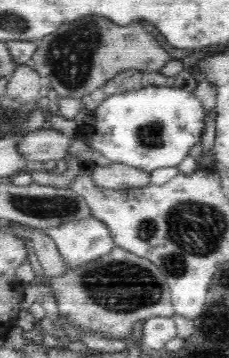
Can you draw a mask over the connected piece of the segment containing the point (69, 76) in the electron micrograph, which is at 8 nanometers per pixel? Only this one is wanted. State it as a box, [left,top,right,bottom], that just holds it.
[29,17,170,101]

